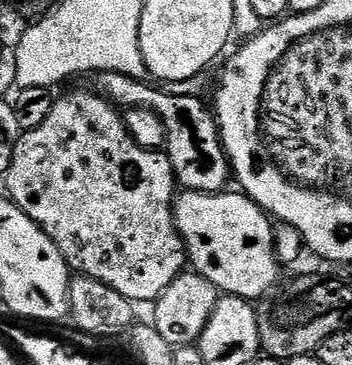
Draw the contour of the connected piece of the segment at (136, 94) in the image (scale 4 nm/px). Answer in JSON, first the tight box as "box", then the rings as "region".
{"box":[91,72,230,194],"region":[[[103,72],[91,78],[91,89],[100,98],[107,99],[118,108],[142,106],[159,116],[165,129],[164,153],[169,156],[173,177],[178,187],[197,190],[201,194],[215,194],[226,189],[225,181],[230,181],[229,159],[221,147],[214,113],[189,94],[168,94],[168,89],[148,86],[148,81],[123,76],[123,72]]]}

